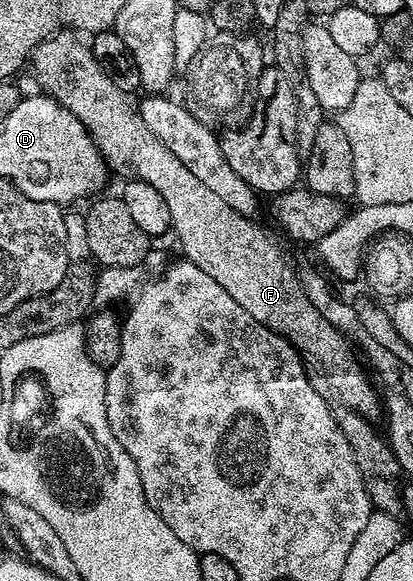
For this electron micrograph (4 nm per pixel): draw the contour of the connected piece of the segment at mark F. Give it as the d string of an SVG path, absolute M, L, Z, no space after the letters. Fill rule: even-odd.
M61 29L33 50L31 67L33 63L33 71L41 82L40 90L50 99L54 99L60 107L66 107L89 130L95 145L105 158L106 168L112 174L114 171L115 174L125 175L124 177L129 179L147 181L152 187L159 189L163 201L167 201L167 210L171 212L172 234L177 234L177 243L185 254L182 256L188 262L199 265L199 269L203 269L207 277L219 281L219 285L223 285L223 289L227 289L227 293L231 293L234 301L243 305L243 309L251 313L255 321L265 324L277 335L288 339L298 352L306 353L306 350L313 357L325 356L329 373L334 378L333 391L341 398L338 400L351 410L358 411L364 419L376 420L376 415L378 418L382 414L383 403L379 395L377 399L377 391L373 388L372 381L365 376L366 368L362 360L353 356L354 348L350 340L337 328L332 327L323 317L323 313L315 309L315 305L311 305L307 293L301 288L298 272L295 267L293 271L292 265L285 260L280 245L259 224L253 223L257 221L248 215L240 215L235 209L231 209L231 205L227 205L227 201L223 201L223 197L218 197L212 189L207 189L207 185L203 185L203 181L199 181L199 177L195 177L195 173L191 173L191 169L187 169L187 165L183 165L183 161L179 161L179 157L175 157L175 153L171 153L171 149L167 149L167 145L159 141L155 133L151 133L151 129L147 129L147 125L143 125L134 104L133 107L129 104L130 96L120 91L107 77L107 73L103 73L99 61L95 61L90 44L80 43L76 38L80 39L72 30Z

